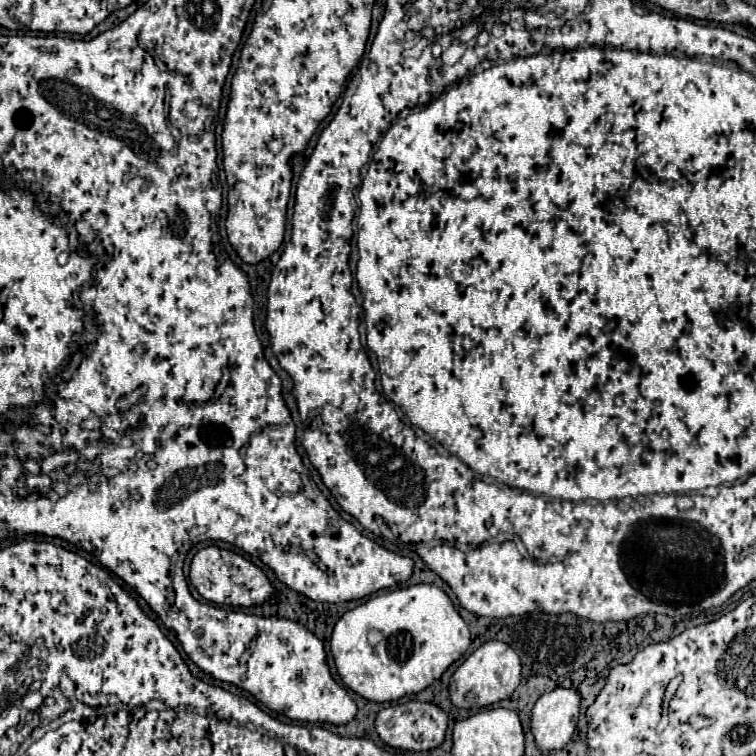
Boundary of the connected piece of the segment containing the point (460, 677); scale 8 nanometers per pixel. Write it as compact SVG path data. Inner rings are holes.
M489 641L483 643L477 651L473 651L453 673L449 683L451 703L461 709L477 709L477 705L489 707L507 699L521 681L521 659L519 655L503 641Z

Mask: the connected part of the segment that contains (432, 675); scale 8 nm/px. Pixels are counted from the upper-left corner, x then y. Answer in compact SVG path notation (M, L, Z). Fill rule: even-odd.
M409 585L409 587L399 587L397 591L389 591L383 595L371 597L367 603L347 611L333 629L331 635L331 653L333 661L337 667L337 673L341 675L343 683L355 691L357 695L385 703L385 701L397 701L405 695L413 695L429 687L433 681L437 681L451 663L463 657L463 653L471 645L471 635L467 623L461 619L459 611L455 609L453 601L445 591L441 591L435 585ZM371 629L377 629L383 633L385 641L375 645L375 649L367 643L367 633Z

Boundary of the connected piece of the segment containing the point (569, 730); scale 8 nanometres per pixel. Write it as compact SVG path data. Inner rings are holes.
M553 689L545 693L533 707L531 731L539 749L563 749L577 729L581 711L581 693L577 689Z

